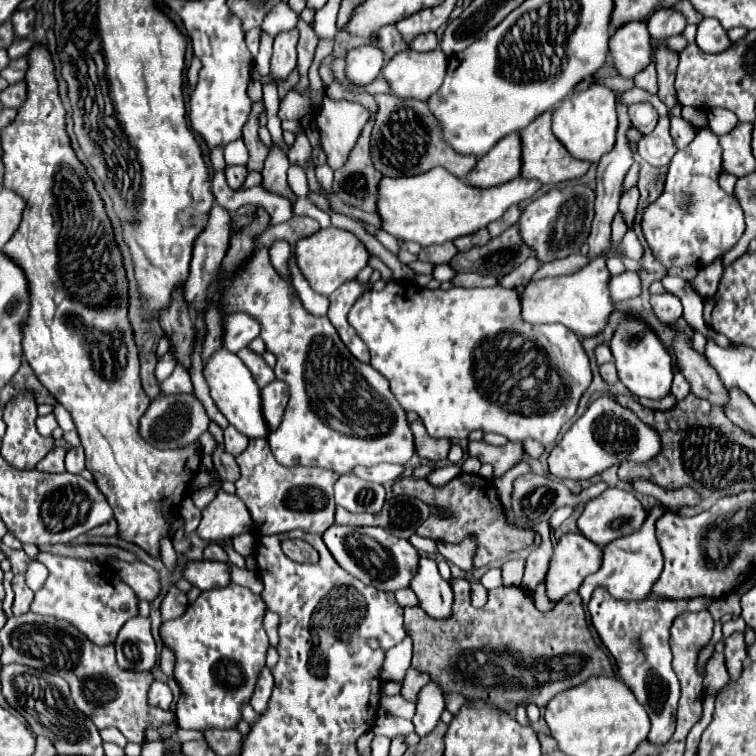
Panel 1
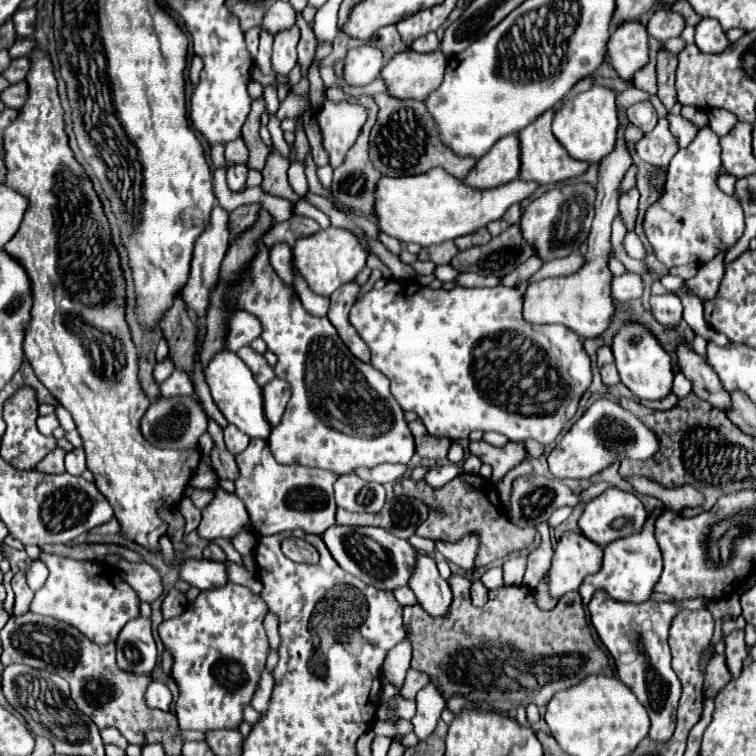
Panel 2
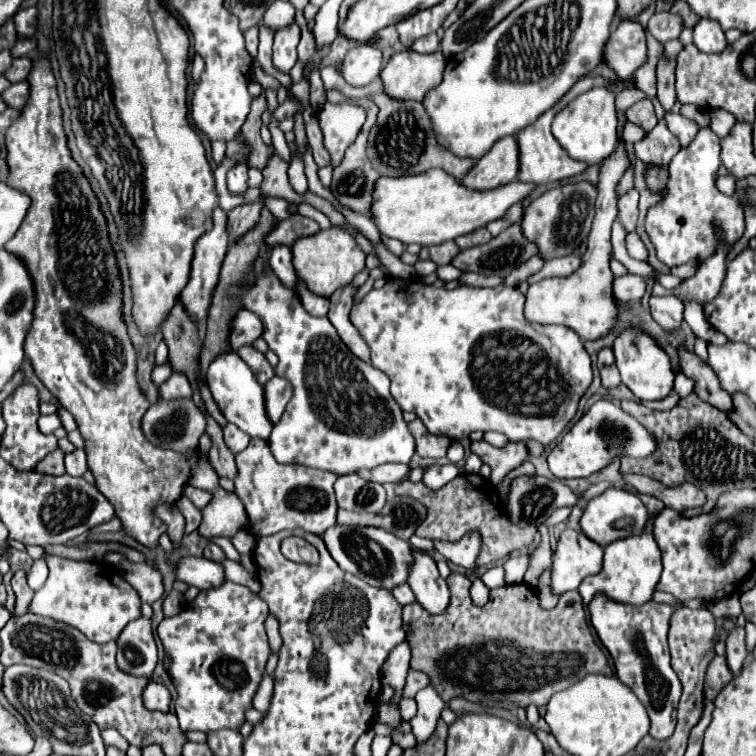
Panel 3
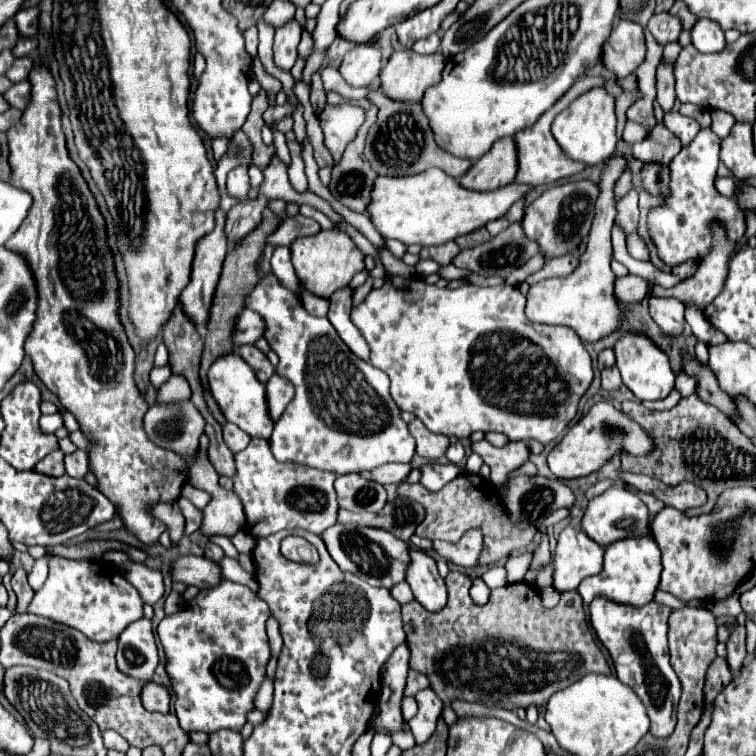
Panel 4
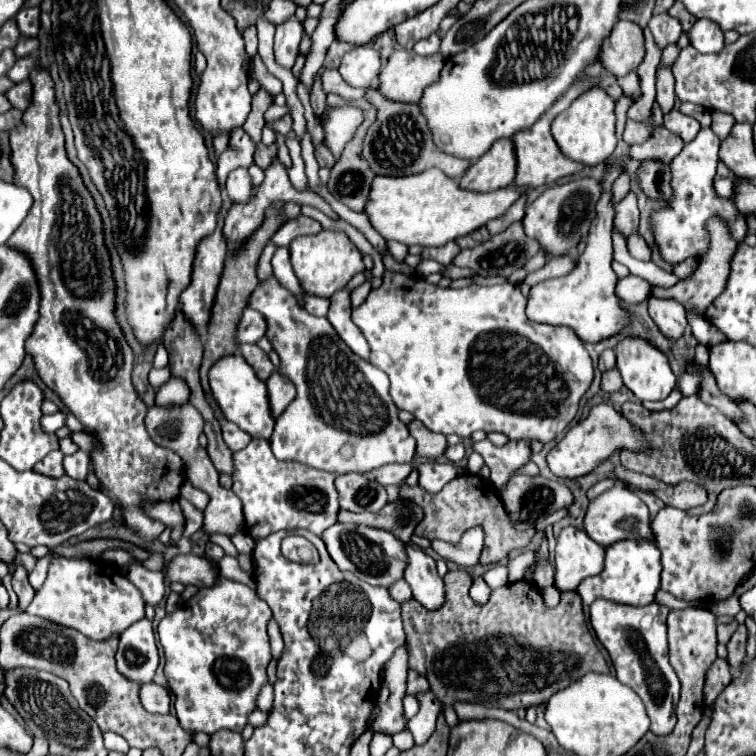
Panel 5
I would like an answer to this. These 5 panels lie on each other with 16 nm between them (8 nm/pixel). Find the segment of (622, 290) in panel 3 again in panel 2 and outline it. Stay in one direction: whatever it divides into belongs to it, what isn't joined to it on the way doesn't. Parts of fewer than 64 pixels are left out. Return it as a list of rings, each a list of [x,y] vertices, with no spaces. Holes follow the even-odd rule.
[[[626,272],[622,276],[614,276],[614,280],[612,280],[612,298],[616,302],[634,300],[634,298],[640,298],[642,294],[644,294],[644,282],[638,274]]]

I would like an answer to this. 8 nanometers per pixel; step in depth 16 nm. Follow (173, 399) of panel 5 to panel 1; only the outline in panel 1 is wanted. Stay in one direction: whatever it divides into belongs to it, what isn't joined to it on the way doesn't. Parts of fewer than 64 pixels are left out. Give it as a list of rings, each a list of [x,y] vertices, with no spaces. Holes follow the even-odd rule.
[[[174,368],[168,380],[162,382],[162,394],[164,396],[174,396],[174,394],[192,394],[192,382],[188,372],[184,368]]]

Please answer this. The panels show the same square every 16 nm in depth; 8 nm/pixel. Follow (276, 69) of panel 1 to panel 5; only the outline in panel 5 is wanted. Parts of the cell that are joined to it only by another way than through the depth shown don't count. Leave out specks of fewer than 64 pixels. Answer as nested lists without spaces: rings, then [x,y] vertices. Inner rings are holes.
[[[290,16],[282,24],[278,24],[276,42],[274,42],[274,54],[276,54],[278,64],[286,68],[294,66],[302,36],[304,36],[304,28],[296,16]]]

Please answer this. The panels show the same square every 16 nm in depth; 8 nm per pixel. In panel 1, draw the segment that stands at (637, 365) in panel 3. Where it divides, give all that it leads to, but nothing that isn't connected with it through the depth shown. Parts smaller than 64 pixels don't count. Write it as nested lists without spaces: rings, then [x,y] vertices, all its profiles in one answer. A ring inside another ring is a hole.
[[[626,320],[620,324],[620,328],[614,332],[610,350],[614,354],[614,362],[618,368],[620,382],[638,398],[650,398],[660,400],[670,394],[672,388],[672,358],[662,346],[662,342],[656,338],[656,334],[646,328],[640,320]]]

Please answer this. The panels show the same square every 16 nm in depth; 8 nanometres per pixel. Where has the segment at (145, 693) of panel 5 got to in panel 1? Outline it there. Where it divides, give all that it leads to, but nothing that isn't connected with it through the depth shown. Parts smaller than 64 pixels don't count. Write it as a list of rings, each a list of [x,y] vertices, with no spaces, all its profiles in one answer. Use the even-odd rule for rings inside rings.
[[[156,680],[148,690],[148,704],[156,706],[156,708],[162,708],[162,710],[170,710],[170,704],[172,704],[170,688],[164,682]]]

